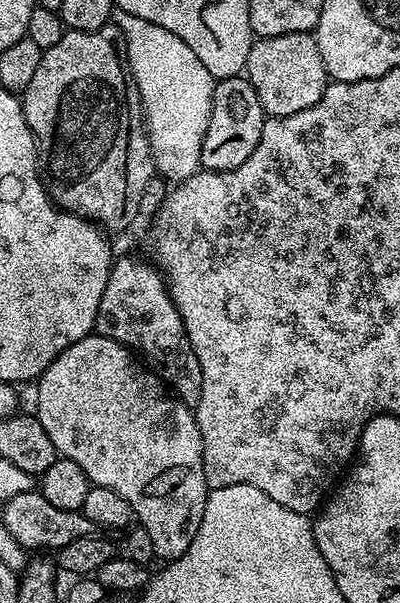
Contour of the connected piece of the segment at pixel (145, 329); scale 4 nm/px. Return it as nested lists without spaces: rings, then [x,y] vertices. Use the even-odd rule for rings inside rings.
[[[118,255],[114,259],[107,290],[103,290],[103,298],[99,298],[95,332],[140,354],[172,395],[196,409],[199,394],[203,394],[203,370],[199,370],[199,358],[195,358],[195,350],[191,350],[183,318],[171,298],[165,277],[150,264],[133,256]]]

